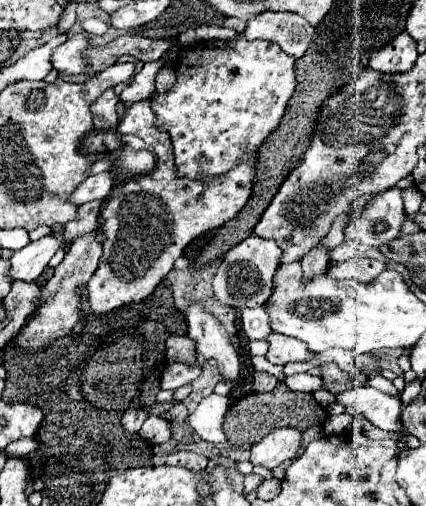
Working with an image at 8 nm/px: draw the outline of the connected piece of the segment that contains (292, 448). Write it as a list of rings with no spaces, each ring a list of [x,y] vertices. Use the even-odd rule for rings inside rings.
[[[277,428],[271,434],[267,434],[261,442],[253,444],[251,462],[263,464],[265,468],[273,470],[281,462],[295,458],[299,442],[301,442],[301,430],[297,430],[297,428]]]

